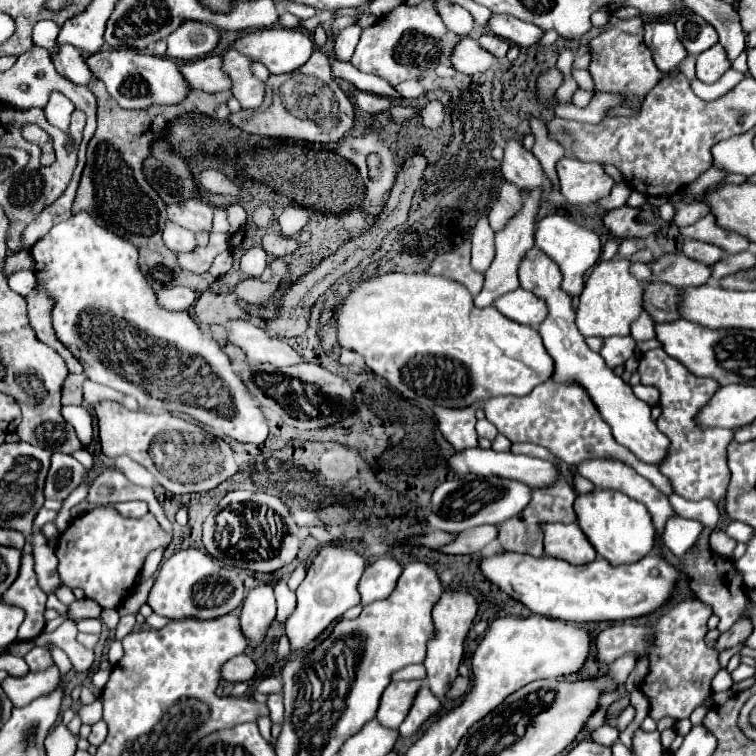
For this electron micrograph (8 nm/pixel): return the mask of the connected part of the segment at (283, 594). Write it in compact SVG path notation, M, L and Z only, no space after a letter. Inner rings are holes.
M282 578L276 588L274 588L274 596L276 596L276 602L278 602L278 616L276 620L278 622L286 622L286 618L294 612L296 608L296 594L292 590L288 590L286 586L286 578Z

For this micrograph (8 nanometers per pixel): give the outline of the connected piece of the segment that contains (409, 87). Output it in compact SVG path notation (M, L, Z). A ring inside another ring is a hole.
M407 80L394 87L403 98L418 98L428 90L422 88L421 83L416 80Z

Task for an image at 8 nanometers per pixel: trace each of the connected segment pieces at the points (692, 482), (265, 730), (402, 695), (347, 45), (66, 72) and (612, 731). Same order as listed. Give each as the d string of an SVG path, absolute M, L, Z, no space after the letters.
M662 348L648 350L640 358L640 380L642 384L656 386L660 390L660 408L662 416L658 418L658 430L668 436L670 450L666 460L660 464L660 472L670 478L674 492L680 494L686 500L702 500L710 498L714 502L720 502L722 496L726 496L726 484L730 480L728 464L726 464L726 448L732 442L734 434L726 432L722 428L708 428L700 430L698 424L694 424L694 416L706 400L718 390L718 382L710 378L698 378L692 372L688 372L678 360L668 356Z
M261 716L257 720L257 724L262 737L274 747L276 740L271 735L272 722L270 718L268 716Z
M408 680L408 682L392 682L380 700L378 708L378 722L382 722L386 728L398 728L402 720L406 718L414 696L418 694L424 680Z
M352 24L352 26L344 28L344 30L336 36L336 46L334 46L334 56L336 56L336 60L348 62L348 60L352 58L354 48L356 48L356 44L358 44L358 40L360 40L360 34L362 34L362 30L360 30L356 24Z
M60 46L60 54L56 54L52 58L56 72L64 78L68 78L70 82L78 84L78 86L88 86L90 82L94 82L94 74L92 70L86 66L84 56L74 48L74 46Z
M602 724L600 728L596 728L592 732L592 740L598 744L604 744L604 746L612 746L618 740L618 730L616 730L616 726Z

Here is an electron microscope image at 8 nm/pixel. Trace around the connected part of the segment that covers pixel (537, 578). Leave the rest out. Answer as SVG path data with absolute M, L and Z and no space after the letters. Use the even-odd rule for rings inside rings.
M502 552L482 558L480 570L490 582L500 586L512 598L520 600L534 614L578 624L648 616L672 598L680 580L680 572L664 562L658 554L648 554L636 564L614 568L602 558L582 566L572 566L552 556L532 558L526 554Z

